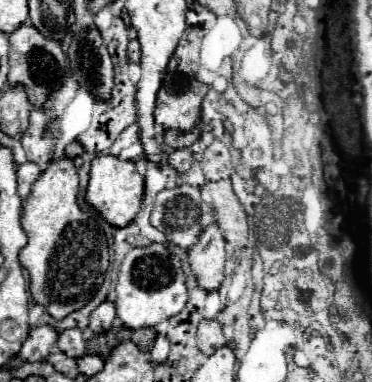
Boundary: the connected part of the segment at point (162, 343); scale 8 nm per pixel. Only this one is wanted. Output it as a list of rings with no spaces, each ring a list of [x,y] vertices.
[[[157,336],[157,342],[153,344],[151,352],[149,352],[149,358],[153,364],[163,364],[167,360],[167,354],[169,354],[169,340],[165,336]]]

